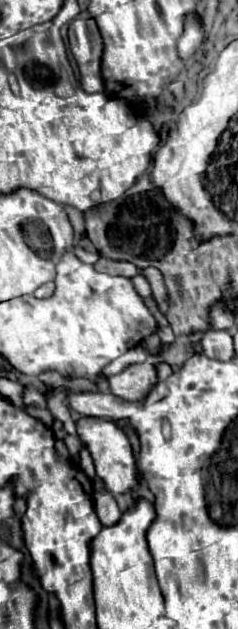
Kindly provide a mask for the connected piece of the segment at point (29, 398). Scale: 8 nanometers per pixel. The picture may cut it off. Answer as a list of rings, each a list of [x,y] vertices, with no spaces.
[[[26,388],[24,392],[24,406],[38,406],[38,408],[46,408],[46,394],[34,390],[34,388]]]

